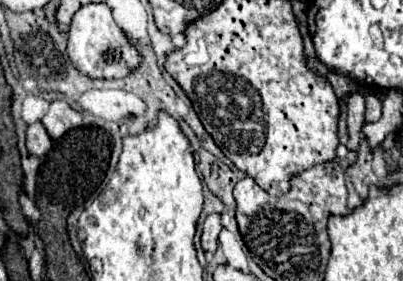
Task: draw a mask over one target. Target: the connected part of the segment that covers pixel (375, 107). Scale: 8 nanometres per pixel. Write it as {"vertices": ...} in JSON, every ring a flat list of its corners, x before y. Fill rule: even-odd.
{"vertices":[[367,94,365,96,365,122,377,122,379,116,381,116,381,100,373,94]]}

